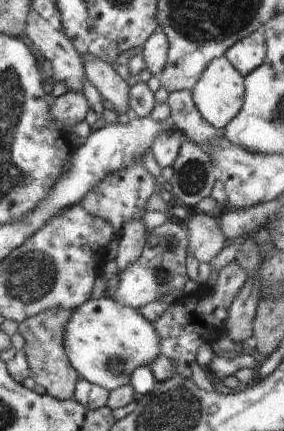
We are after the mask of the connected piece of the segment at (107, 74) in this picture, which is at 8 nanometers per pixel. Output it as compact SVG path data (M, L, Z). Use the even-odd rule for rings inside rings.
M85 55L85 73L89 81L99 91L107 103L111 103L118 114L130 114L129 89L127 81L123 80L117 72L115 66L95 57L95 55Z

